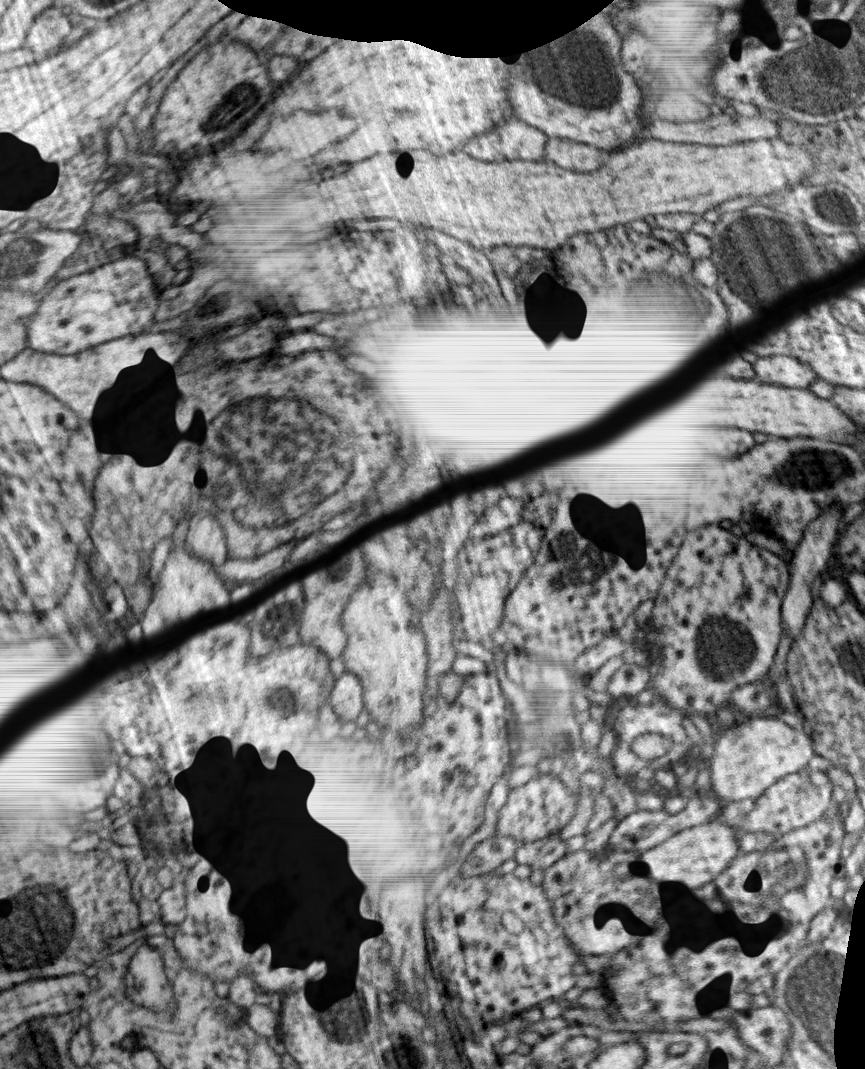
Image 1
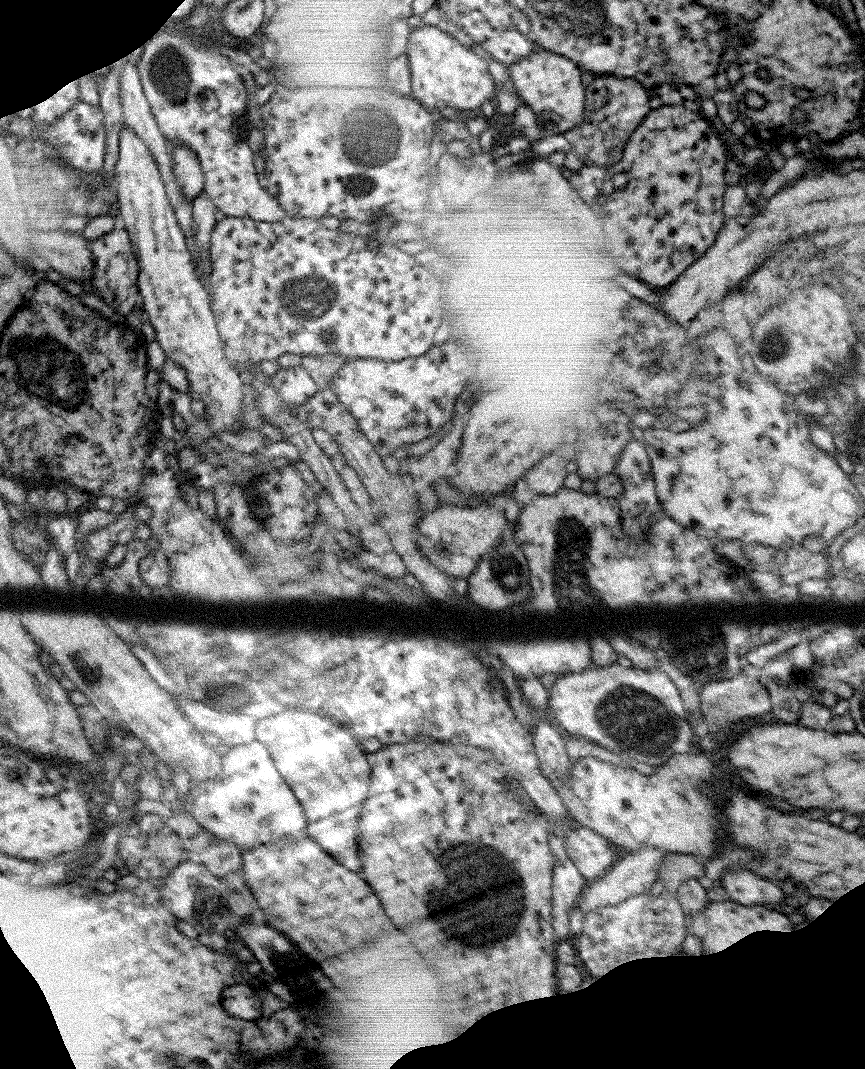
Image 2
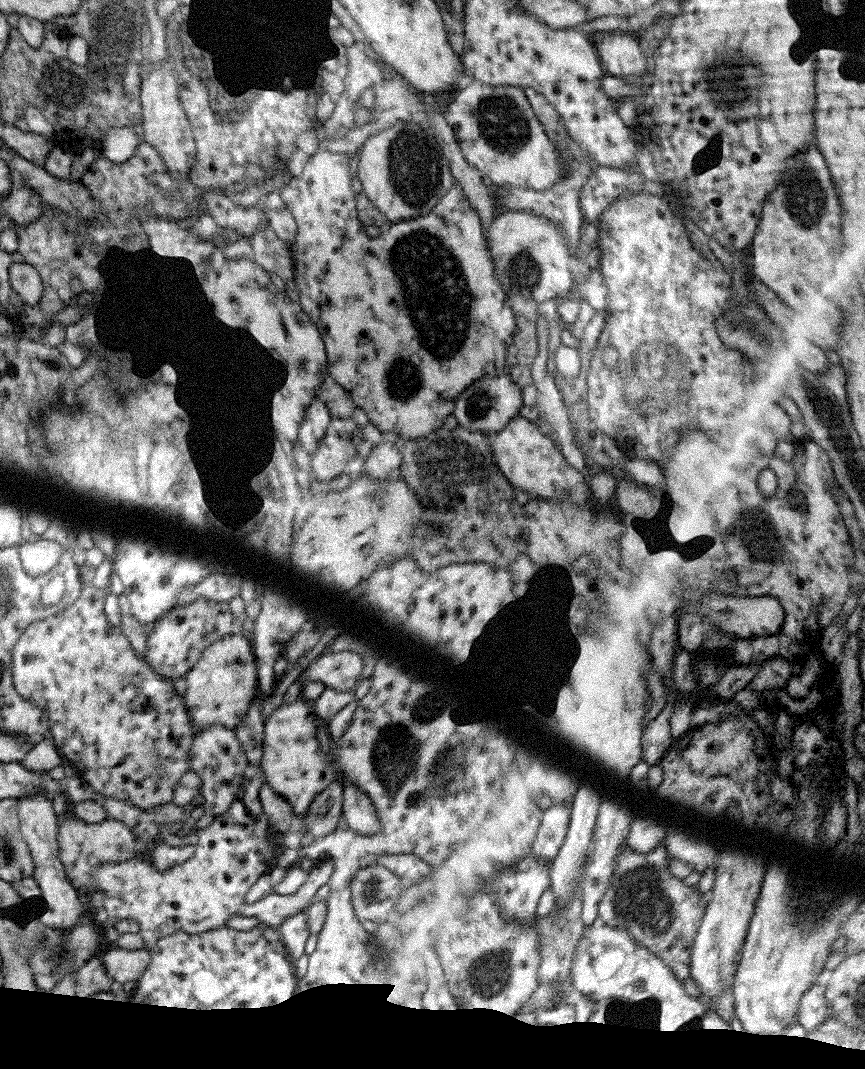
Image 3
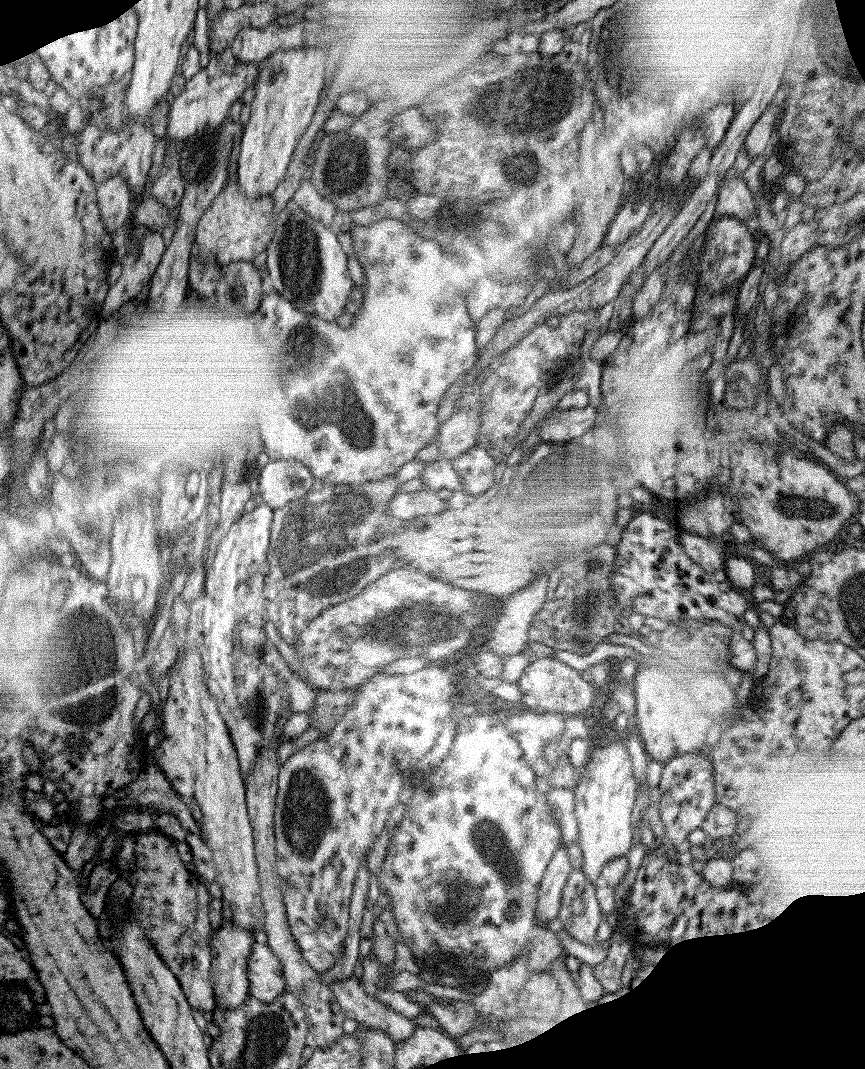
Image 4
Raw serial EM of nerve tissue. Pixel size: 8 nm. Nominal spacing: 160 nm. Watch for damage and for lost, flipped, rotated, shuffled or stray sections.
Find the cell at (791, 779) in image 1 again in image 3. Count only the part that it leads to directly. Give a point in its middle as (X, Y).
(213, 752)

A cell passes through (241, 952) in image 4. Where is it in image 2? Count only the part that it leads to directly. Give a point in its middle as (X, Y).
(69, 255)

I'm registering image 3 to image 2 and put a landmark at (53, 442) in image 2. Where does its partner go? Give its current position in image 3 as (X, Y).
(770, 793)

